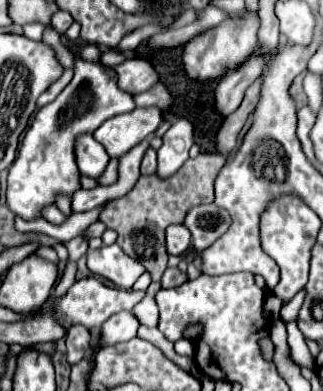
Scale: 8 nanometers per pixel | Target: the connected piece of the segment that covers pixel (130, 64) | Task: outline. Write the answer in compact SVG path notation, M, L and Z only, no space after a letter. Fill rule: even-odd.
M129 58L117 66L113 66L119 78L119 86L129 94L141 94L151 90L155 84L161 82L159 72L143 58Z

